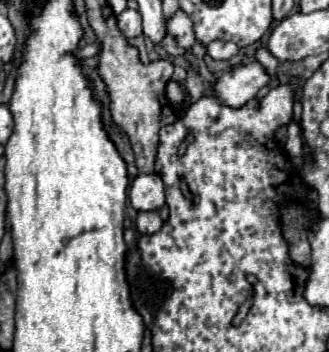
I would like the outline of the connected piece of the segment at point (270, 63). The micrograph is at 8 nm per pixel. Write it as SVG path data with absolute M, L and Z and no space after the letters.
M260 47L258 51L256 51L256 59L262 63L262 67L268 71L268 75L270 75L270 79L272 81L276 81L276 67L278 67L278 63L280 61L276 61L264 47Z

